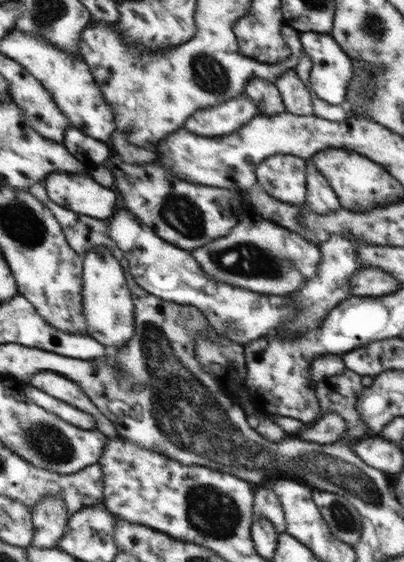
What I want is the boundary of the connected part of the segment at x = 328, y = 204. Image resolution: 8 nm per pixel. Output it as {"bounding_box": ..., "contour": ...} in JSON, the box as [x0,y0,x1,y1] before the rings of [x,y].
{"bounding_box":[305,158,343,214],"contour":[[[308,158],[306,160],[306,197],[305,205],[308,209],[319,214],[328,214],[340,210],[343,205],[337,192],[323,172],[318,171],[316,165]]]}

